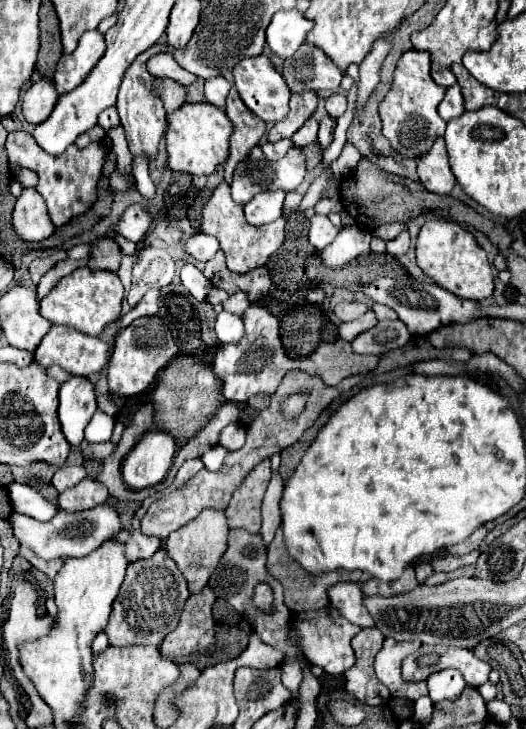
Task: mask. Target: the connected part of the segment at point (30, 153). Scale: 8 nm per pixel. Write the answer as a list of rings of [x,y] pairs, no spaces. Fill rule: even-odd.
[[[21,130],[21,132],[11,132],[7,136],[5,150],[7,150],[7,156],[9,156],[11,164],[17,164],[17,166],[23,166],[23,168],[29,168],[29,170],[37,172],[39,182],[37,182],[35,190],[45,198],[49,218],[53,220],[55,228],[61,228],[63,224],[67,224],[75,216],[85,214],[95,204],[97,182],[101,178],[105,156],[109,154],[109,146],[103,140],[91,142],[83,150],[79,150],[75,146],[69,146],[61,156],[49,156],[47,152],[41,150],[41,146],[33,140],[31,134]]]

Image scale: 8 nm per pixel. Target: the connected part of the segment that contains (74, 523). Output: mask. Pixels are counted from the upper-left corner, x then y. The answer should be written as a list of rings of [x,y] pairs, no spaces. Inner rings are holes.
[[[95,506],[93,510],[83,510],[83,512],[73,512],[73,514],[65,514],[65,512],[57,510],[53,520],[49,520],[49,522],[39,522],[31,516],[15,514],[9,518],[9,522],[13,526],[13,532],[15,532],[19,544],[31,548],[37,556],[41,556],[45,560],[87,556],[101,544],[113,540],[123,530],[117,512],[109,506]]]

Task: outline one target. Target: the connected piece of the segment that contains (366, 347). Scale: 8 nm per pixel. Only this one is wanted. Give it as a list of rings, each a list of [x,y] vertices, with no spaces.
[[[385,320],[377,322],[371,330],[359,334],[351,344],[357,354],[375,354],[381,356],[389,350],[403,348],[411,340],[411,332],[401,320]]]

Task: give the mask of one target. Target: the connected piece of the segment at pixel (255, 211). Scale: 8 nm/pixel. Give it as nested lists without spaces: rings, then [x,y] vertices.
[[[281,190],[279,192],[261,192],[259,196],[253,196],[245,204],[247,222],[253,226],[261,226],[261,224],[269,224],[269,222],[277,220],[281,216],[283,200],[285,200],[285,192],[281,192]]]

